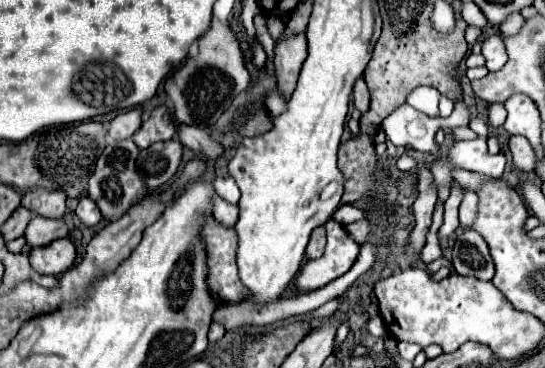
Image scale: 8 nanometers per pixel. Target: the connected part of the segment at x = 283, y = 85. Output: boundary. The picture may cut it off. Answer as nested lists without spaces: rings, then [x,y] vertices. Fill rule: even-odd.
[[[294,33],[280,37],[274,47],[274,65],[278,73],[278,89],[288,97],[296,89],[298,73],[306,61],[306,35]]]

